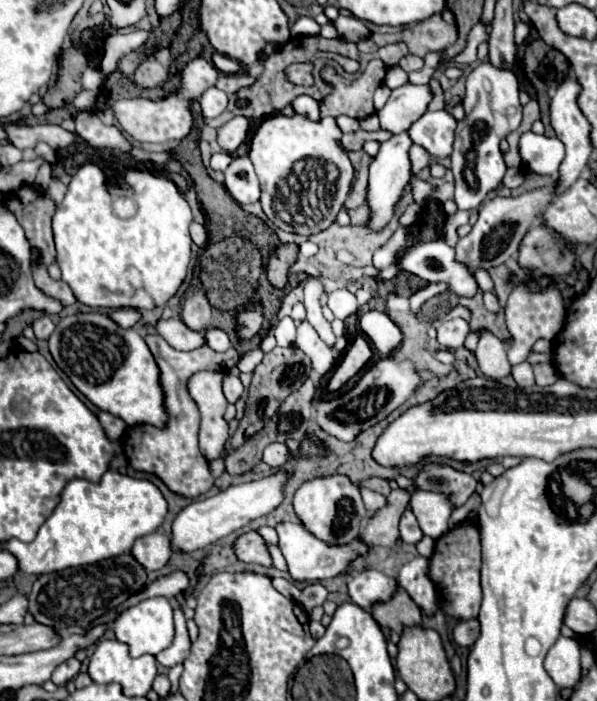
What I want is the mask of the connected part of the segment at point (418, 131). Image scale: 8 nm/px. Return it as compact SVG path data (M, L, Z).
M444 110L424 114L408 130L412 142L422 146L436 160L442 160L452 154L454 132L456 132L456 120L452 114Z

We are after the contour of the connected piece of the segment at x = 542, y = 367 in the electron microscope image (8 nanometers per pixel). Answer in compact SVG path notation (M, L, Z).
M536 364L534 374L536 374L536 384L538 386L550 386L552 382L558 380L558 374L556 374L554 366L550 366L550 364Z

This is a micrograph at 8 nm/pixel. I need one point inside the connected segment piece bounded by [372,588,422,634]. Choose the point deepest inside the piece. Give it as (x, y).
(400, 613)

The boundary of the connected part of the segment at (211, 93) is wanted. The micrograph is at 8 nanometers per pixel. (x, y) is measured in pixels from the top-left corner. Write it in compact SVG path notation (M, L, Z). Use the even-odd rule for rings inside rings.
M212 86L212 88L208 88L208 90L202 94L200 106L202 106L204 118L208 118L208 120L218 118L218 116L226 110L226 106L228 106L228 96L226 96L222 90L218 90L218 88Z

